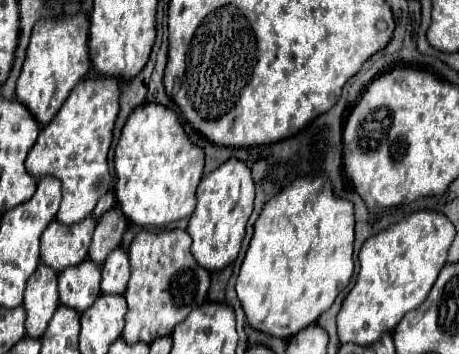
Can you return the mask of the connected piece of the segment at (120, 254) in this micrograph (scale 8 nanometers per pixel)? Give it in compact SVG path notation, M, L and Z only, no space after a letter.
M115 248L103 264L101 292L105 292L105 294L123 294L125 288L127 288L129 276L131 276L129 256L123 248Z

